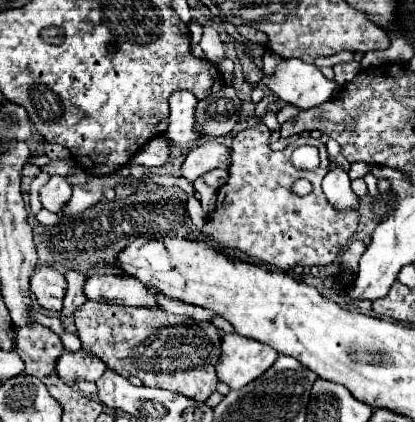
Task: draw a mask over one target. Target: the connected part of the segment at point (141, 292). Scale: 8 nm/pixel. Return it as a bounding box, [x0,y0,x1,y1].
[85,275,157,305]

